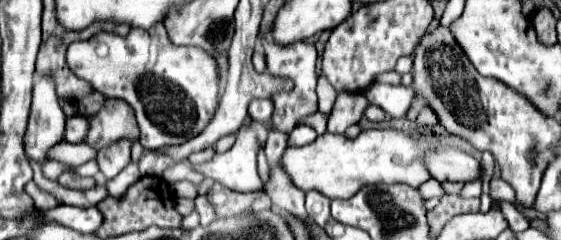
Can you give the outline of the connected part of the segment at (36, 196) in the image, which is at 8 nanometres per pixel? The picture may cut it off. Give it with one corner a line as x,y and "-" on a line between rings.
30,181
26,185
26,193
32,197
34,207
38,207
38,209
52,209
52,207
60,205
56,199
52,199
52,195
48,195
46,191
40,191
40,187
36,187
34,181

